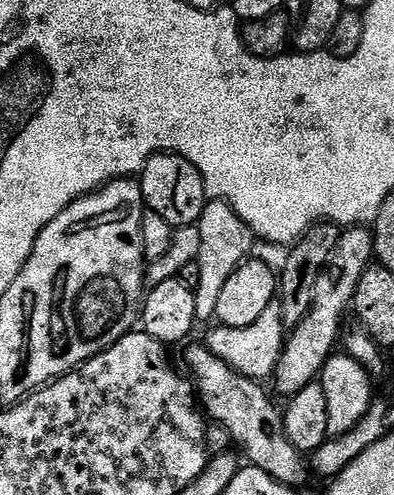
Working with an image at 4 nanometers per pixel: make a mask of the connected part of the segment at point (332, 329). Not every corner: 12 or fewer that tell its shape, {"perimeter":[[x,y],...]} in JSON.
{"perimeter":[[351,226],[289,331],[272,383],[293,396],[340,342],[374,236]]}

